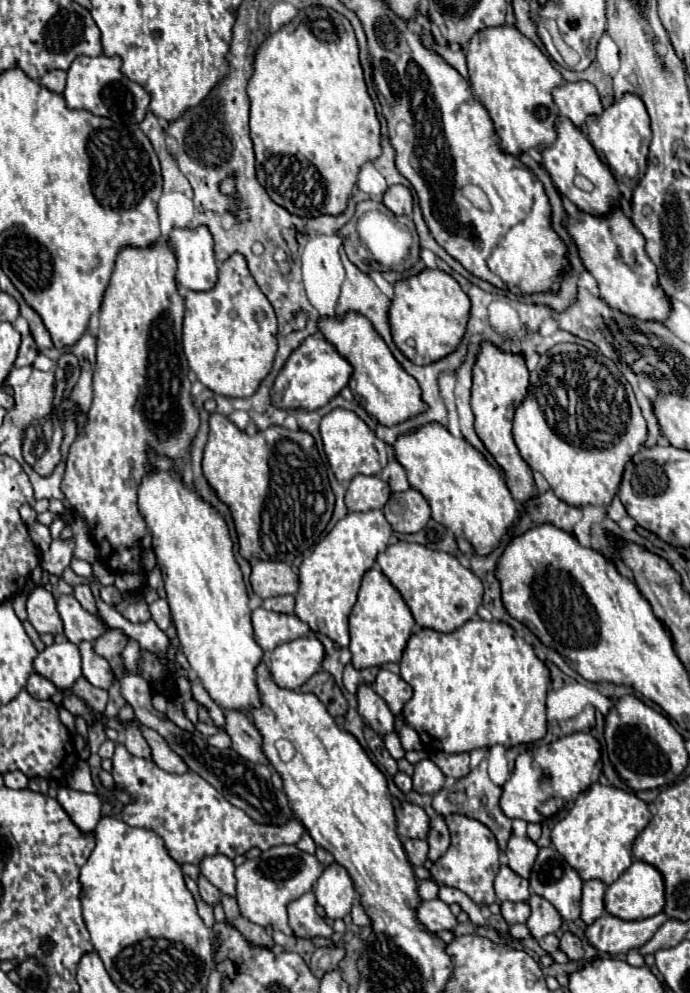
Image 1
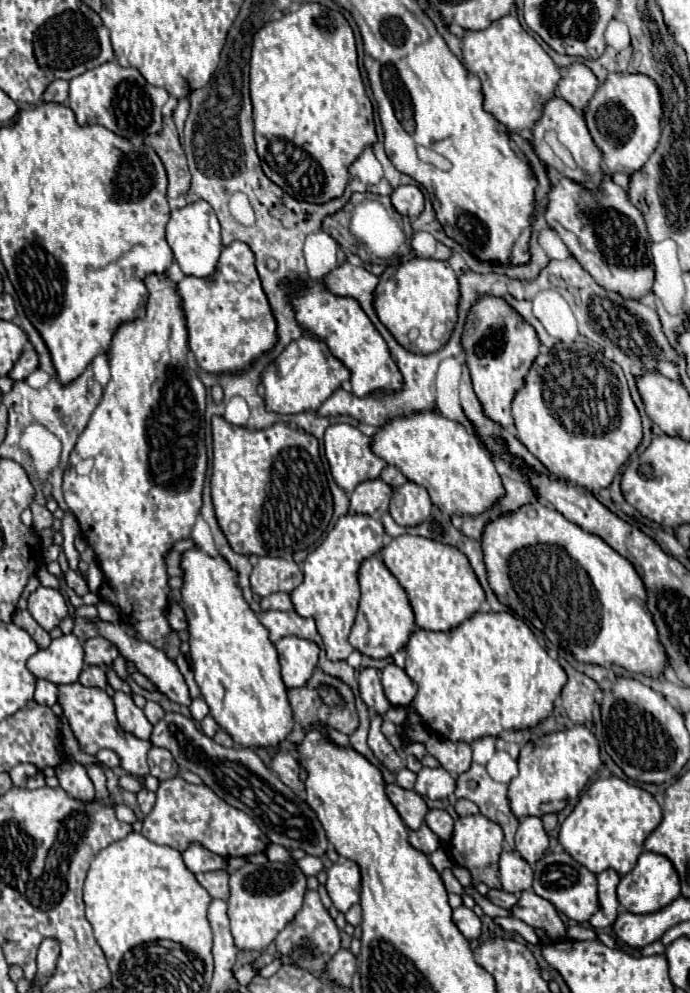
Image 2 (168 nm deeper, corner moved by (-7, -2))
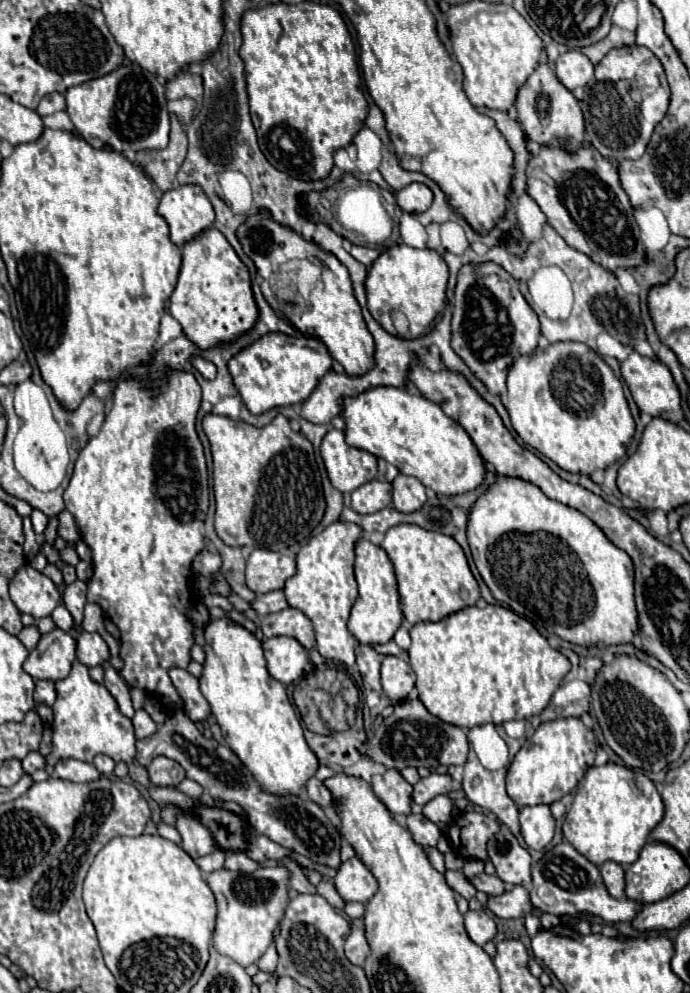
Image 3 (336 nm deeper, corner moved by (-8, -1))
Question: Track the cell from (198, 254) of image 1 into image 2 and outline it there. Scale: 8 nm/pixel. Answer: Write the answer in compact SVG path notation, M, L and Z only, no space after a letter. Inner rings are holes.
M196 201L192 205L186 205L184 209L174 209L166 227L166 239L184 275L206 279L216 271L222 251L220 223L214 215L214 209L206 201Z

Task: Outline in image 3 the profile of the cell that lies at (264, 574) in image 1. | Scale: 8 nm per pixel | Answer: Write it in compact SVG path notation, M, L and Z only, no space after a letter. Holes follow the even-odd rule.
M257 548L247 558L247 586L255 594L281 590L291 574L295 574L295 560L279 552Z

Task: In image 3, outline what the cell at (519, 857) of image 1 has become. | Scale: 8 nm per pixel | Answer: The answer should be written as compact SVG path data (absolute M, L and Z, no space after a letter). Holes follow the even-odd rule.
M547 804L521 808L519 822L521 822L521 832L527 842L527 848L543 850L551 842L555 832L555 818Z

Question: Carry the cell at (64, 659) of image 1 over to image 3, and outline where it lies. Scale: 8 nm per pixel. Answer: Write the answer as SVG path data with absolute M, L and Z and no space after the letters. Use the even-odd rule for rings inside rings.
M51 630L41 636L35 650L23 664L33 680L61 680L69 674L75 660L75 640L65 630Z

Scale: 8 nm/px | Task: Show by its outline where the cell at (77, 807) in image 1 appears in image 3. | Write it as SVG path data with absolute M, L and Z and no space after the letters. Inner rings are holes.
M65 758L65 760L59 760L55 764L55 772L53 772L57 778L63 778L63 780L71 780L71 782L91 782L95 778L99 778L101 774L95 770L93 764L89 762L81 762L81 760L75 760L75 758Z

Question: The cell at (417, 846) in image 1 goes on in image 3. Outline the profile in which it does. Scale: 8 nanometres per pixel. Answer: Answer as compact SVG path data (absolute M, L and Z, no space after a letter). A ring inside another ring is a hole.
M413 808L413 812L405 818L405 828L409 830L411 838L421 846L435 846L441 832L439 828L421 814L419 808Z

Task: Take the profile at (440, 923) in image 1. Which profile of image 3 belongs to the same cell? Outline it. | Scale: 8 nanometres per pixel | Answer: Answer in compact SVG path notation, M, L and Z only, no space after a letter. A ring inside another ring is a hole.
M469 910L465 914L465 928L467 928L469 938L475 944L485 944L485 942L493 940L497 934L497 924L485 910L479 910L479 912Z

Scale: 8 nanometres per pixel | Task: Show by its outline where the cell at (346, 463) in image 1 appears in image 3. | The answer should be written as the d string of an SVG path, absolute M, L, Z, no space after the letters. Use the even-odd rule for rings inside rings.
M329 430L319 452L329 480L339 492L353 492L377 476L377 458L365 450L349 446L341 430Z

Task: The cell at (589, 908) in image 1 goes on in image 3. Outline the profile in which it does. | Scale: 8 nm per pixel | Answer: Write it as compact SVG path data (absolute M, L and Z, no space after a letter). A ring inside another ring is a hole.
M609 860L609 862L603 862L599 866L599 870L601 870L601 876L603 876L605 884L607 884L609 894L615 896L615 898L623 898L625 896L625 878L623 878L625 872L623 872L621 864Z

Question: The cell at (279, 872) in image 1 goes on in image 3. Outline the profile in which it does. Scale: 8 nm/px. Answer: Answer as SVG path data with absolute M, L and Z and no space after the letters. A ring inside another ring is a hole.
M227 868L207 874L207 884L217 900L217 924L213 930L213 948L247 968L255 964L273 940L273 930L281 922L289 902L287 868L259 868L251 874L231 872Z

